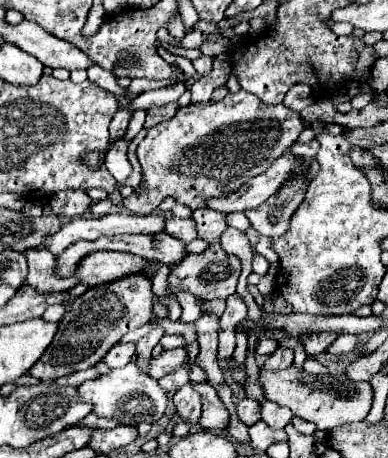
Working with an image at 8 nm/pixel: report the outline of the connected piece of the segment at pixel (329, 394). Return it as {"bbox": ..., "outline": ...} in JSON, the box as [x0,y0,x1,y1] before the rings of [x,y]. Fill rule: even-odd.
{"bbox":[258,367,372,429],"outline":[[[288,367],[284,371],[264,371],[258,373],[258,383],[264,389],[266,397],[278,405],[284,405],[292,409],[296,417],[302,417],[306,421],[312,421],[318,425],[318,429],[330,429],[354,421],[364,421],[372,407],[372,385],[366,381],[350,381],[342,377],[342,381],[330,373],[326,375],[310,375],[304,369]]]}

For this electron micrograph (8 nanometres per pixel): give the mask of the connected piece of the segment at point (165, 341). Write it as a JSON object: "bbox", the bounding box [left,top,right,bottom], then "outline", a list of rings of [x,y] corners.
{"bbox":[159,335,186,350],"outline":[[[164,335],[159,344],[163,347],[164,350],[186,346],[184,339],[180,335]]]}

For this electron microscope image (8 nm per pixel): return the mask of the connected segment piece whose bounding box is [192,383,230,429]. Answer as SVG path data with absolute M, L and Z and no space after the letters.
M192 383L196 385L196 391L202 395L202 421L200 427L202 429L228 429L230 427L230 413L226 409L226 405L218 399L214 387L206 385L206 383Z

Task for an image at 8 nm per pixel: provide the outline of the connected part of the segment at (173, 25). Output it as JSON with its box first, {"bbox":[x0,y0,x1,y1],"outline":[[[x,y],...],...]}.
{"bbox":[166,15,186,39],"outline":[[[176,15],[172,21],[170,21],[170,25],[166,27],[168,31],[170,31],[170,35],[174,37],[174,39],[184,39],[184,35],[186,35],[186,31],[184,31],[184,23],[182,23],[182,17],[180,15]]]}

